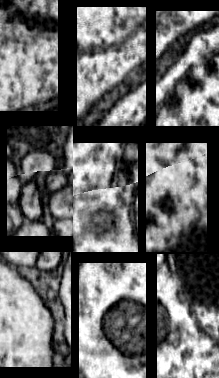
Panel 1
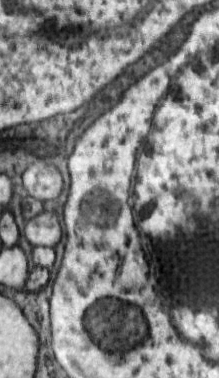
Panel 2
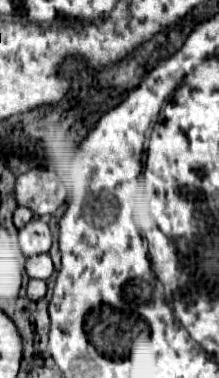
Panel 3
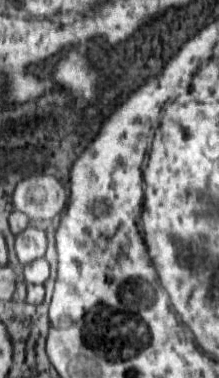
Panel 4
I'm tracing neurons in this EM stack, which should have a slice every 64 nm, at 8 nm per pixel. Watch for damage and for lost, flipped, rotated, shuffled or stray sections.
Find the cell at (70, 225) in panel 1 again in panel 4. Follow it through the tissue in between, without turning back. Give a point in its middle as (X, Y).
(37, 272)

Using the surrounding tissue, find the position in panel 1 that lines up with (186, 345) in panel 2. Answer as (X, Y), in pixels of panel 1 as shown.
(208, 342)

